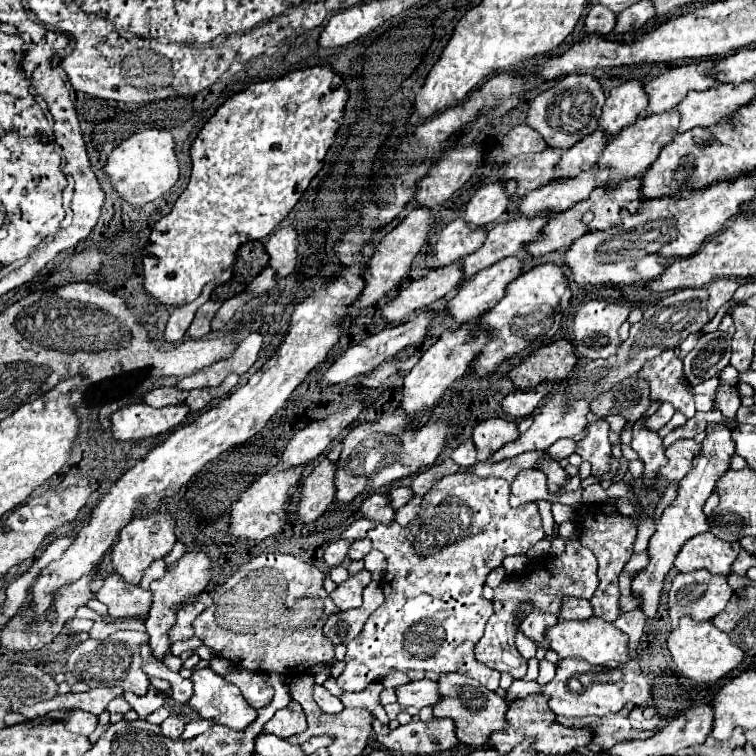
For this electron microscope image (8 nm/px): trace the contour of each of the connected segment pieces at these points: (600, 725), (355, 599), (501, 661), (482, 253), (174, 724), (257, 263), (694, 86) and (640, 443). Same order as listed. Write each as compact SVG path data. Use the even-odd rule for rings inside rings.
M626 706L626 710L620 710L618 714L608 714L606 718L602 718L596 724L576 724L572 722L572 718L562 718L556 716L556 722L560 722L562 726L570 726L570 728L590 728L594 732L594 740L592 744L598 744L600 748L610 748L618 742L626 742L626 740L644 740L654 736L656 732L644 732L644 730L634 730L628 722L628 714L634 706Z
M360 570L358 574L350 576L342 584L338 584L330 596L340 610L358 608L362 604L362 590L368 586L368 582L370 582L370 572Z
M568 542L566 552L562 556L548 558L548 560L544 560L544 564L540 568L528 568L526 574L508 576L498 588L494 588L494 600L492 600L494 616L486 624L486 632L476 646L476 658L498 672L510 672L514 678L524 678L526 660L518 654L518 650L514 646L514 632L516 632L514 610L520 604L528 604L528 610L518 614L519 622L535 608L558 616L562 596L570 594L570 596L578 596L578 598L592 598L592 594L598 586L596 570L598 570L598 566L596 566L594 554L578 542Z
M538 214L538 218L516 218L496 224L488 232L482 248L464 258L464 276L470 278L486 266L524 250L526 244L542 238L542 228L548 224L548 220L550 214Z
M168 716L160 728L162 728L162 734L166 734L168 738L180 738L180 734L184 732L184 720L180 716Z
M252 240L242 244L236 252L236 262L232 264L232 278L214 290L212 300L224 302L236 296L238 292L244 292L244 288L252 282L254 274L258 274L266 266L266 262L268 262L268 254L262 242Z
M700 62L682 64L676 68L670 68L662 76L648 82L646 92L650 98L650 104L644 116L660 114L676 108L678 102L692 90L708 90L712 86L708 70L710 70L710 64L700 64Z
M646 418L634 422L632 432L634 432L634 436L632 436L630 446L644 460L644 482L646 482L646 486L650 486L654 476L658 474L658 468L666 464L664 442L658 432L652 432L646 428Z

